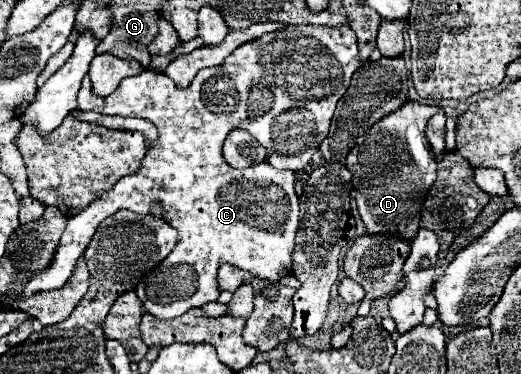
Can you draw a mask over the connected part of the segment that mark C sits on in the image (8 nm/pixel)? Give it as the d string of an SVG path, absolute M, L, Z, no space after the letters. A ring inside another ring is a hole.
M304 25L294 28L294 36L286 36L284 30L276 30L264 34L258 40L242 44L220 66L204 68L204 72L198 72L186 90L174 88L174 82L162 72L140 72L132 78L122 80L122 84L110 96L100 98L92 94L90 80L84 80L78 94L80 110L148 118L156 124L160 138L148 150L140 170L134 176L122 178L110 192L104 192L104 196L96 198L94 204L68 220L50 268L32 276L30 282L26 282L22 296L30 298L36 292L62 288L62 284L66 284L66 280L70 278L78 258L92 240L94 230L104 218L122 208L136 214L148 214L152 200L160 200L164 204L164 220L178 230L180 240L172 254L168 254L168 258L162 260L136 286L136 294L148 314L160 320L168 320L188 312L190 308L200 308L206 302L214 302L220 294L216 272L222 264L232 264L240 270L252 272L252 276L256 278L266 280L282 280L284 276L292 274L292 252L299 229L300 210L299 197L294 192L294 172L288 170L302 170L310 162L324 136L328 136L334 108L344 96L352 74L360 66L362 60L359 57L357 38L349 26L332 28ZM236 128L248 130L254 138L258 138L258 142L268 150L268 162L286 170L272 168L270 164L252 164L242 170L228 165L222 148L228 132Z

